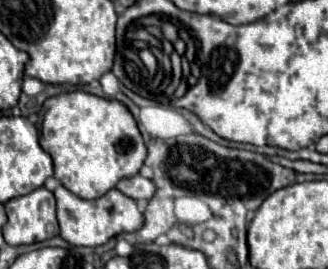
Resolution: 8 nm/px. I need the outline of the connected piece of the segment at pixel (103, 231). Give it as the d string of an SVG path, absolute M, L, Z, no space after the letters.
M59 185L53 191L57 199L57 219L61 227L61 237L71 243L71 245L81 245L81 247L99 247L107 243L111 237L125 233L125 231L137 231L143 225L143 215L139 213L137 205L133 199L125 197L117 189L111 189L103 197L95 201L85 201L67 191L63 185Z

